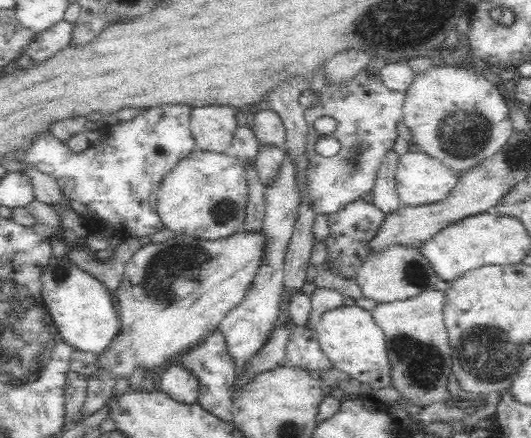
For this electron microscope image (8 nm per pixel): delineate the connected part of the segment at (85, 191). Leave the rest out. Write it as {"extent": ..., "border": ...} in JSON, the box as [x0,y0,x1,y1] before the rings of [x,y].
{"extent":[18,104,196,238],"border":[[[167,104],[151,109],[143,109],[136,118],[128,122],[118,122],[112,126],[111,134],[102,134],[81,153],[74,153],[67,145],[55,139],[53,135],[39,137],[35,145],[18,155],[21,161],[31,168],[48,174],[57,182],[63,193],[73,200],[87,206],[95,212],[98,220],[106,220],[120,238],[129,236],[151,236],[165,230],[165,224],[159,218],[156,206],[156,193],[163,178],[184,157],[196,149],[196,142],[190,130],[191,106]]]}

